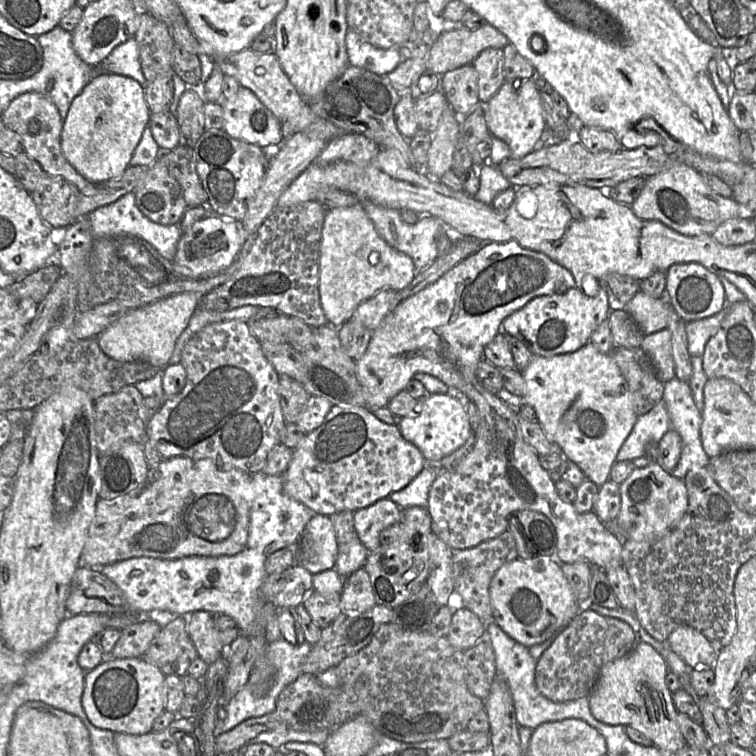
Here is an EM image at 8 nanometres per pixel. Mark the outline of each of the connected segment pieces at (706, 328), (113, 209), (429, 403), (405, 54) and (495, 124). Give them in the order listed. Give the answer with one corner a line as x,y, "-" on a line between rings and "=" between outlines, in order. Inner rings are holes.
725,306
719,313
686,324
688,351
691,357
702,357
709,339
717,332
728,313
729,306
=
134,191
128,192
112,203
103,205
90,212
87,216
94,238
135,236
152,245
165,259
173,262
177,251
177,244
182,235
181,226
178,223
162,225
151,221
137,207
=
456,393
427,394
420,400
418,411
405,416
398,424
405,440
414,444
427,463
438,463
460,448
472,433
464,400
=
351,29
346,33
345,45
350,65
377,75
387,75
400,64
400,60
404,62
410,57
409,45
378,48
=
530,79
505,80
498,92
485,105
485,120
492,136
505,142
511,151
510,159
521,159
537,149
546,130
541,91

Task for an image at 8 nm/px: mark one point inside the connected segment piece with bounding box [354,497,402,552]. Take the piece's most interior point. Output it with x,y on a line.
369,522

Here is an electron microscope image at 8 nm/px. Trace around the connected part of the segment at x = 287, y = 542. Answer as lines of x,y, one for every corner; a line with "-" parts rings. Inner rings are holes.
262,471
255,472
251,475
251,483
254,488
254,498
252,501
251,509
250,509
250,522
249,522
249,534
246,542
246,546
242,551
235,555
230,556
186,556
177,559
160,559
160,558
149,558
149,557
133,557
121,561
117,561
111,564
106,564
102,567
98,567
101,569
101,573
111,579
124,593
128,611
129,612
150,612
152,610
161,610
164,612
171,612
180,617
187,617
189,614
196,611
207,611
214,615
225,614
232,617
242,634
247,636
253,635
253,622
256,618
258,609
266,602
260,596
260,587
267,577
267,573
265,570
265,561
269,555
276,552
282,548
294,548
297,555
297,546
300,536
308,523
308,521
315,514
310,508
305,506
304,504
294,500
289,497
283,490
283,475
268,475

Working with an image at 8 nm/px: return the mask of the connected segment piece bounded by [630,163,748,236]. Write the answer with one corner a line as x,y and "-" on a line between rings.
683,163
651,177
639,196
630,205
635,216
642,220
657,220
685,236
713,234
717,227
731,218
747,218
745,209
734,198
714,192
702,174

